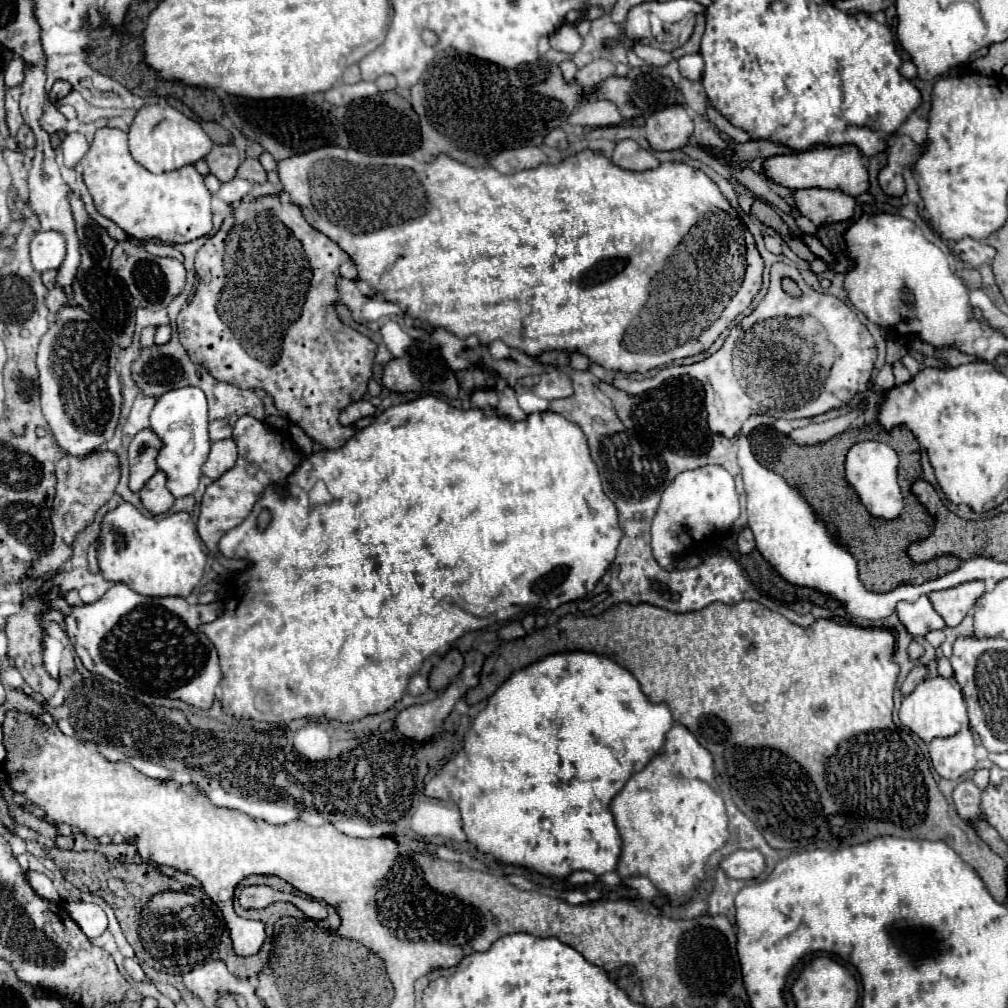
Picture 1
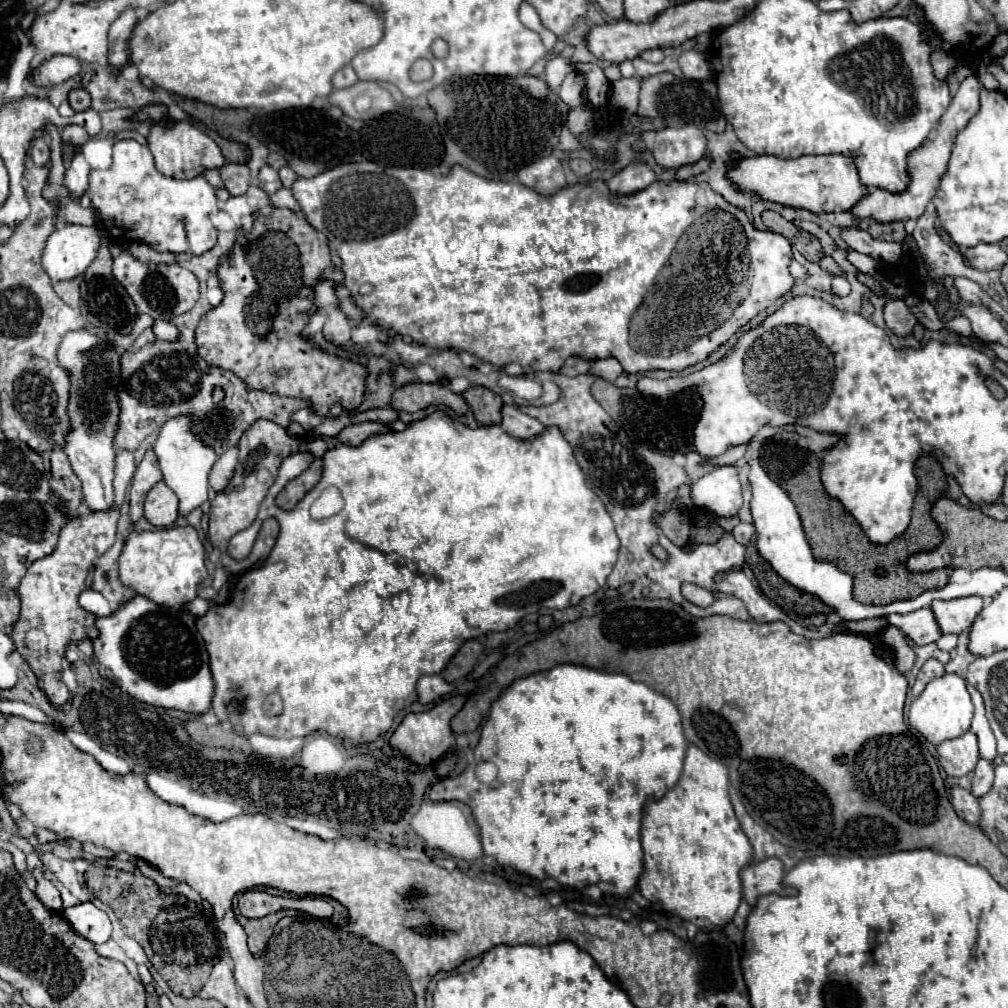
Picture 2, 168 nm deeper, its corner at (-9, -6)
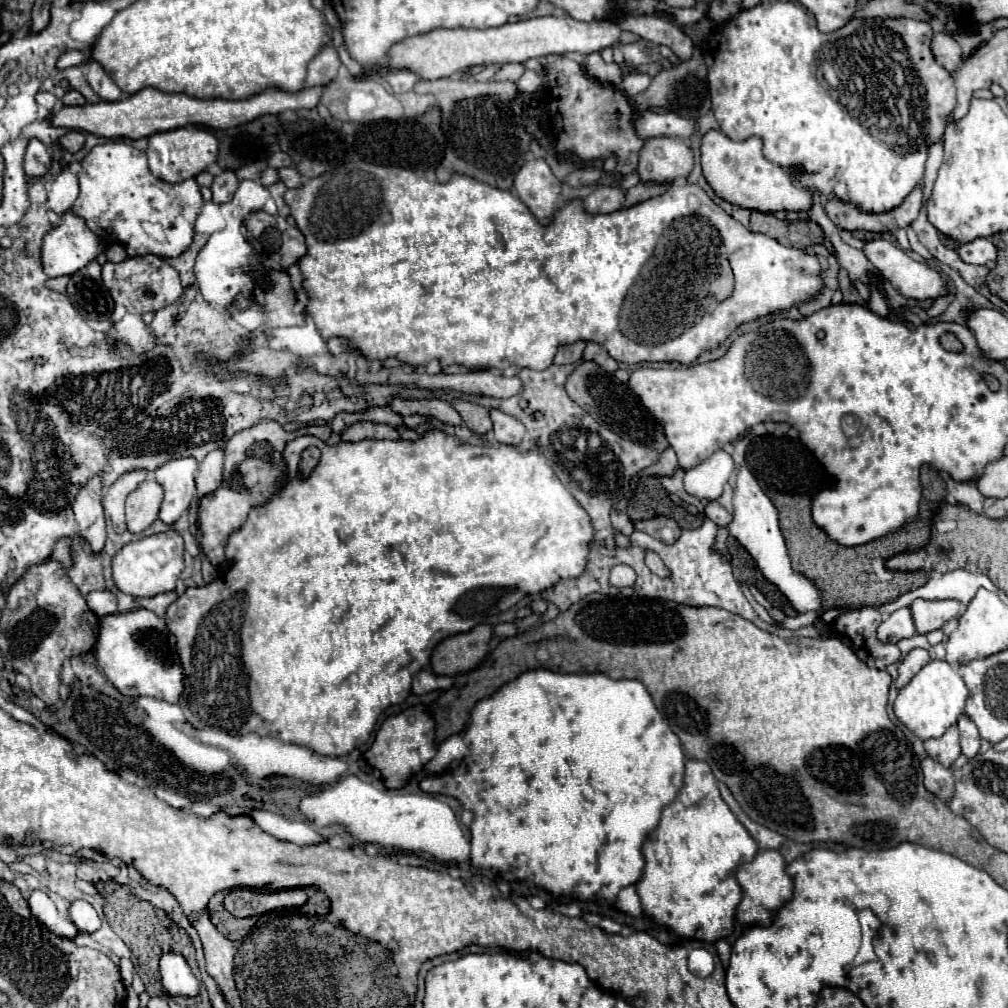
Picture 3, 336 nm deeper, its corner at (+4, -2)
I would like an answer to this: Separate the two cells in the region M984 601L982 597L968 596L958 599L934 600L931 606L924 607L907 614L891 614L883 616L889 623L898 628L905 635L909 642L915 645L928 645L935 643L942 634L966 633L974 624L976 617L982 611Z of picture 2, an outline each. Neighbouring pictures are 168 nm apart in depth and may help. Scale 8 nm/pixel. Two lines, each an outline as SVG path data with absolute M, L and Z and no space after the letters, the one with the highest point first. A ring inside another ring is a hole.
M968 596L958 599L934 600L931 609L942 634L966 633L982 611L982 597Z
M931 606L912 613L891 614L883 617L889 625L898 628L909 639L909 642L915 645L935 643L942 636Z

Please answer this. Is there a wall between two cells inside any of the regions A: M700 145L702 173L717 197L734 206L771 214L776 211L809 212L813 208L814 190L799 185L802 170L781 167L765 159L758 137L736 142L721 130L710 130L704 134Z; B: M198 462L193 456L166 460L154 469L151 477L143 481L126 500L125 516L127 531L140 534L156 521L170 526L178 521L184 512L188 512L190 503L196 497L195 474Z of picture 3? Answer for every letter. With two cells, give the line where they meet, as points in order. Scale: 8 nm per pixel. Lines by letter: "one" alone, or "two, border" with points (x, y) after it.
A: one
B: two, border (151, 476), (163, 491), (163, 498), (157, 515), (158, 520)

